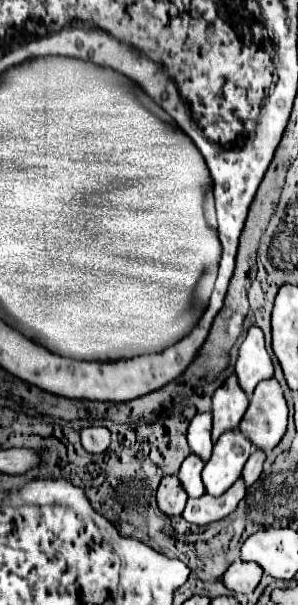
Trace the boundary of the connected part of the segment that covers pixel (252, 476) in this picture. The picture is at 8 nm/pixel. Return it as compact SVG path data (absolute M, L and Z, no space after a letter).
M258 448L252 450L252 454L250 454L250 458L248 458L248 462L246 462L244 470L242 470L242 480L244 480L246 486L252 486L258 480L260 472L262 472L264 458L266 458L266 454L262 450L258 450Z

